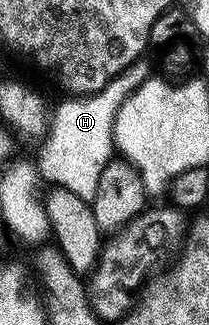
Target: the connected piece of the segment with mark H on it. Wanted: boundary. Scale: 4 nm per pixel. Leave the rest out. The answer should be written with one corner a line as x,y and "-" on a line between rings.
141,57
97,93
62,99
63,102
59,103
56,109
52,109
48,127
35,156
36,170
39,171
40,177
90,203
97,190
101,172
113,154
112,126
116,112
128,95
150,78
152,72
150,61

